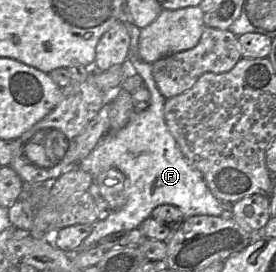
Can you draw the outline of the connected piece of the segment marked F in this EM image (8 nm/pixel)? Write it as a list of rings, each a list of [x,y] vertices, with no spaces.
[[[124,20],[130,35],[129,67],[140,75],[144,86],[151,94],[150,106],[136,111],[122,129],[106,134],[92,152],[76,166],[95,179],[103,172],[116,168],[128,180],[128,198],[125,205],[113,211],[106,219],[98,220],[91,234],[70,256],[97,246],[104,237],[120,231],[132,230],[148,217],[159,205],[170,204],[178,207],[185,218],[196,215],[223,216],[229,205],[217,199],[209,190],[202,174],[192,167],[182,154],[176,140],[170,133],[164,118],[166,98],[160,93],[152,75],[152,66],[138,57],[140,30],[130,20]]]

